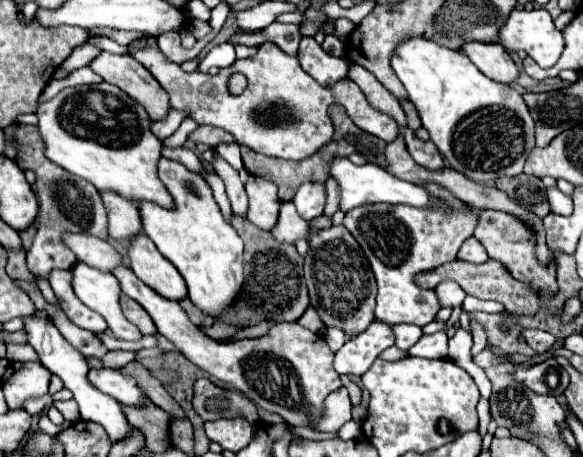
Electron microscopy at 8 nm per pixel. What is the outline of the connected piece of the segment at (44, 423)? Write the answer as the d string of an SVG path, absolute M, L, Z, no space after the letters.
M41 414L41 416L39 417L38 424L39 424L39 428L41 430L43 430L44 432L46 432L47 434L49 434L51 436L54 436L61 430L71 426L71 422L69 422L67 420L64 421L64 425L56 426L49 420L49 418L47 417L46 414Z

